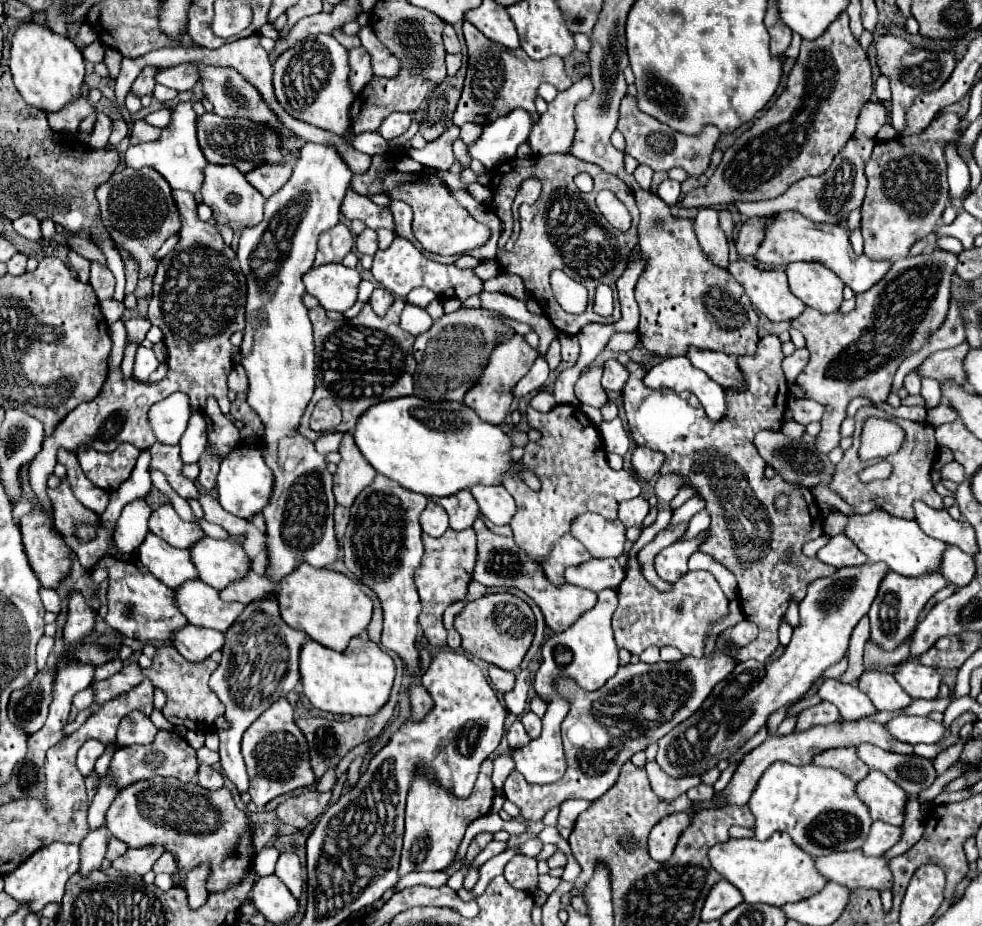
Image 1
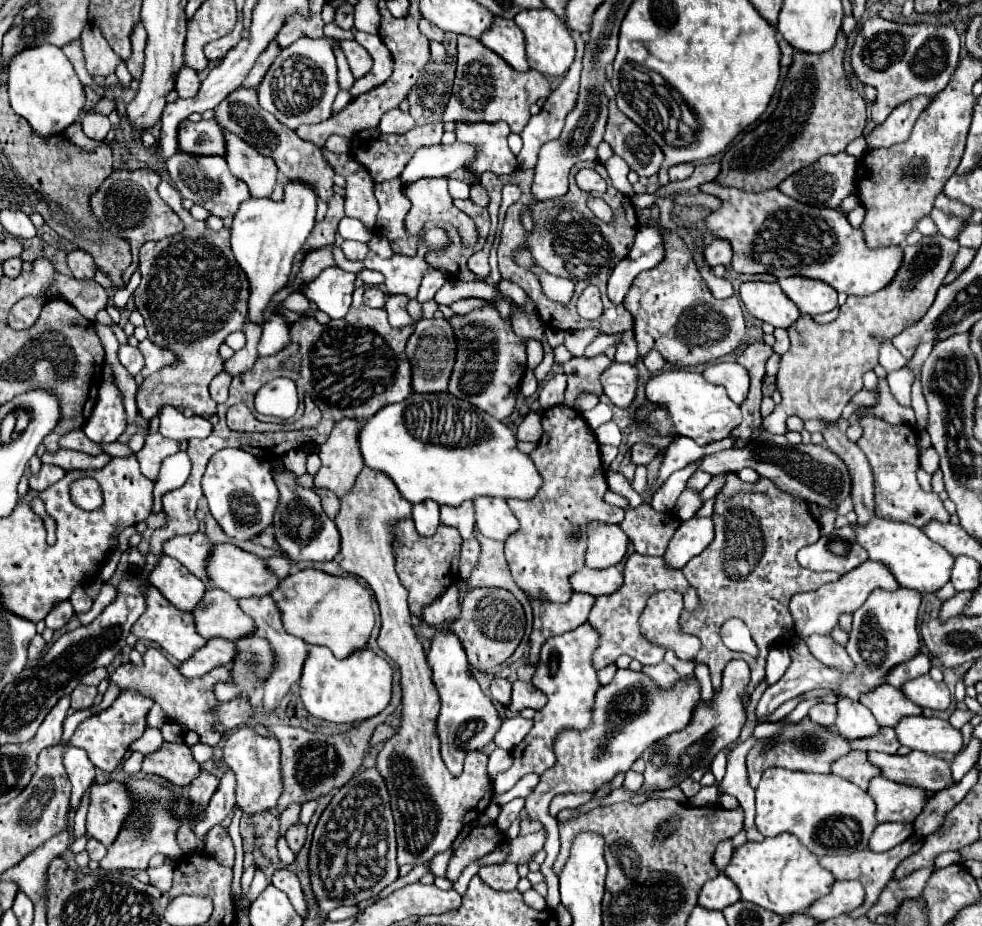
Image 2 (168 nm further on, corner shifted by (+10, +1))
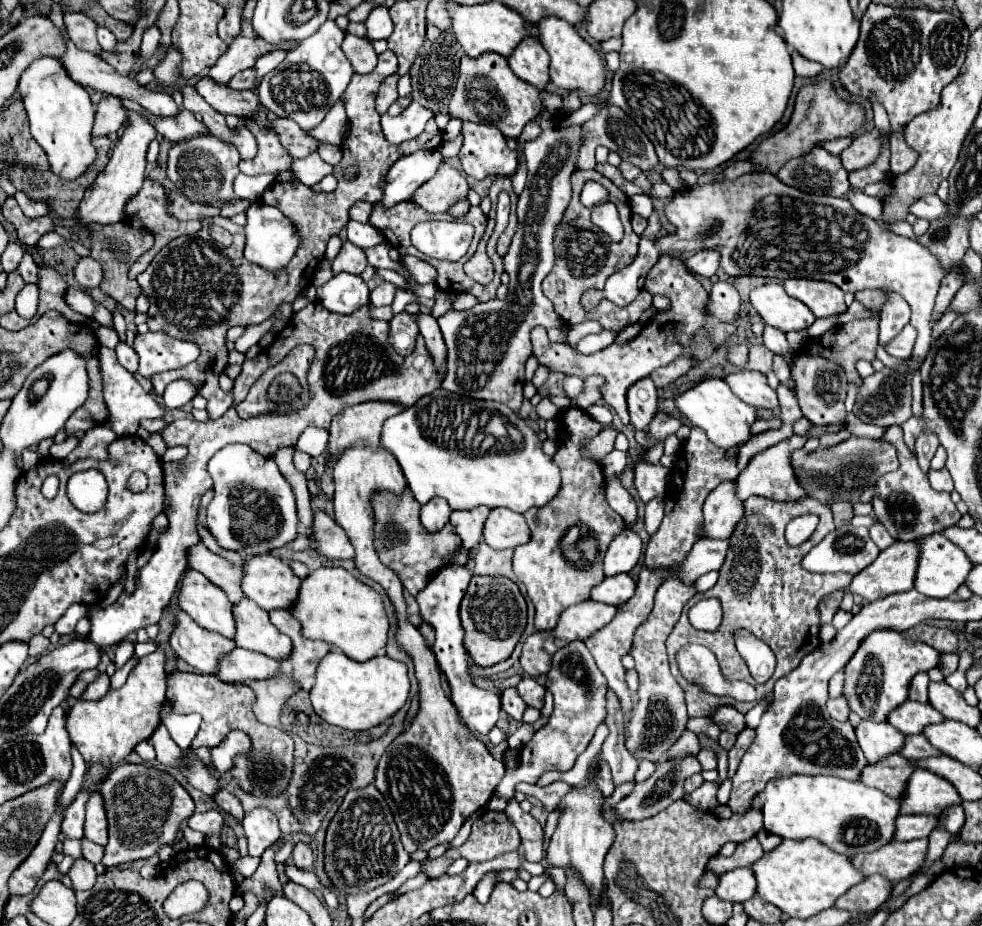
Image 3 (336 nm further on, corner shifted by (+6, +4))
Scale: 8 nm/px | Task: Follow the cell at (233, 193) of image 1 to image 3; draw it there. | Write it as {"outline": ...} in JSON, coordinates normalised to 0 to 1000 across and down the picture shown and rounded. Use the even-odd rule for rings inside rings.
{"outline":[[[206,146],[206,148],[196,148],[191,152],[183,152],[175,157],[169,189],[179,204],[191,211],[191,215],[200,215],[200,219],[228,221],[240,215],[238,193],[244,187],[242,174],[244,174],[244,167],[236,157],[226,154],[218,146]]]}

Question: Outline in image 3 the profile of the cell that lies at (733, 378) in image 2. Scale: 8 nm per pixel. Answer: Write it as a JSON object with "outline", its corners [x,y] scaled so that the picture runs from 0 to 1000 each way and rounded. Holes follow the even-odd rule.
{"outline":[[[754,398],[749,403],[743,403],[737,407],[737,411],[743,416],[743,420],[762,437],[766,440],[782,440],[792,442],[790,422],[780,414],[780,407],[774,401],[762,401]]]}

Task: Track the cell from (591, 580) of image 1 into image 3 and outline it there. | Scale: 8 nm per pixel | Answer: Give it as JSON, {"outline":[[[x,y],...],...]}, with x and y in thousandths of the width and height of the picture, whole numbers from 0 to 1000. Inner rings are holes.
{"outline":[[[631,619],[631,621],[615,623],[613,630],[603,634],[601,645],[605,649],[613,649],[619,653],[633,653],[646,643],[646,636],[648,636],[646,625],[640,619]]]}

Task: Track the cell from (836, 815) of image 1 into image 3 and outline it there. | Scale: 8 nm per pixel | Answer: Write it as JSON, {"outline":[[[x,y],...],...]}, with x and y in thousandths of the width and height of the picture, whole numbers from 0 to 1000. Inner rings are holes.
{"outline":[[[802,837],[784,841],[778,852],[778,895],[796,906],[829,904],[851,921],[874,923],[902,913],[910,902],[914,865],[882,850],[874,843],[862,843],[841,837]]]}

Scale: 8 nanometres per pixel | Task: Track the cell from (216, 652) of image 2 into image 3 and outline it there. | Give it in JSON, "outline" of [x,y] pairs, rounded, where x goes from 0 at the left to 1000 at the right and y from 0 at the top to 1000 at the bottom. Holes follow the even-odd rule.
{"outline":[[[238,699],[228,712],[224,712],[220,731],[234,738],[248,738],[253,733],[271,733],[281,727],[285,727],[285,716],[281,712]]]}

